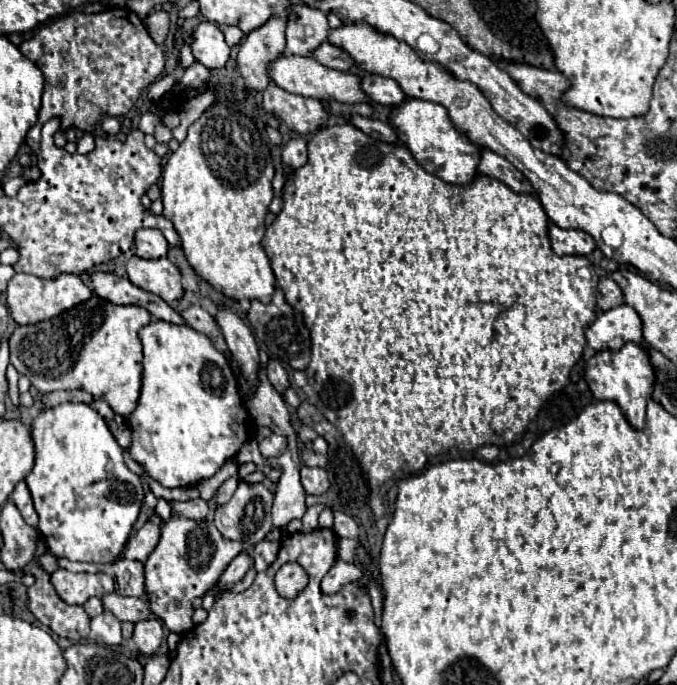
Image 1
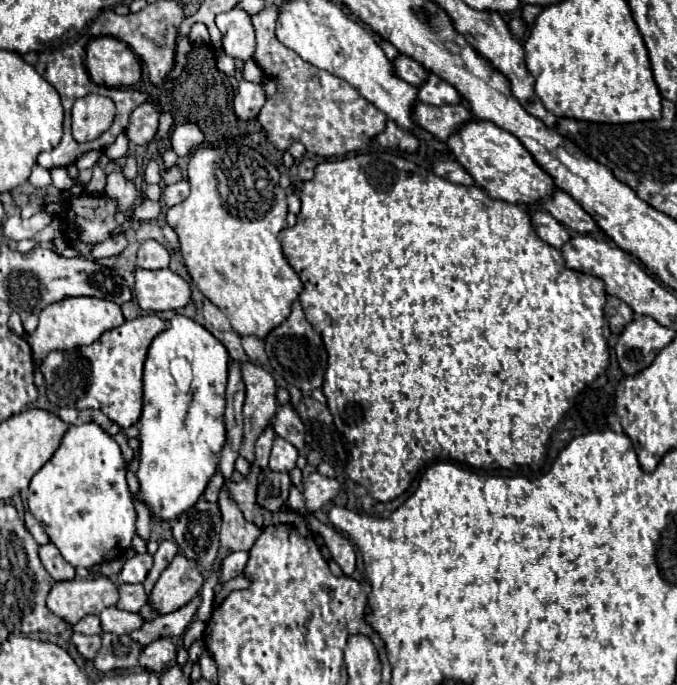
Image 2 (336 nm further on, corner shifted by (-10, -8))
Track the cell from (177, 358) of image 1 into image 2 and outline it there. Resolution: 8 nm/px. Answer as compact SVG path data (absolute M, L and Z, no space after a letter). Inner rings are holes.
M176 314L170 322L168 328L154 338L148 350L148 358L144 364L144 406L142 406L142 416L140 416L140 468L136 472L140 490L138 490L138 500L144 502L150 508L150 514L160 518L160 520L174 520L188 508L192 508L198 498L204 494L204 488L208 480L214 476L218 462L220 462L220 452L226 442L226 428L224 428L224 404L226 404L226 380L228 380L228 350L224 344L214 338L204 326L194 322L188 316ZM184 356L190 358L192 370L194 370L194 380L190 386L188 394L178 392L172 374L168 372L168 364L172 358Z

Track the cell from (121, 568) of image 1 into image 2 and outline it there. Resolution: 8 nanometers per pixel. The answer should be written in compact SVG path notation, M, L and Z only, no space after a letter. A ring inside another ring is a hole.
M122 584L118 590L120 590L120 600L116 608L124 608L126 612L140 612L140 608L148 602L142 584Z

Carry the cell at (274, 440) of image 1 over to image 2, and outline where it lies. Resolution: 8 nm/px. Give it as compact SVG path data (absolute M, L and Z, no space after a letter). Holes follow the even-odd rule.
M276 436L274 438L274 446L272 446L272 454L270 454L270 470L274 472L290 472L296 466L296 458L298 458L298 450L286 442L284 438Z

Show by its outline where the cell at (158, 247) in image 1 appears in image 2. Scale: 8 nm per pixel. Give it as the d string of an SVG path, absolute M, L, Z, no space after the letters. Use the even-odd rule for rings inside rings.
M146 240L138 250L138 268L160 270L160 268L168 268L168 262L170 262L168 250L156 240Z

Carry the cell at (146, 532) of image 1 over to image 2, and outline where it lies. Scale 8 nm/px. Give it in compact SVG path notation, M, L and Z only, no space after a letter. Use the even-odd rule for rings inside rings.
M136 554L126 558L122 572L118 574L118 584L136 584L144 582L148 570L152 568L152 556L146 554Z

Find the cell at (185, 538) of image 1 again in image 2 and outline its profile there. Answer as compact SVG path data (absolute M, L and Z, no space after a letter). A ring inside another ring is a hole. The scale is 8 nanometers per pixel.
M178 554L158 578L150 594L150 606L156 614L170 614L188 604L200 592L202 584L204 578L196 564Z

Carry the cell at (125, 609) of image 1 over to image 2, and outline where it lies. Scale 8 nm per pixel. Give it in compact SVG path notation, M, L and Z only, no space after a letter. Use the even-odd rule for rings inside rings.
M116 606L106 608L100 614L100 624L102 624L102 632L110 632L110 634L130 634L132 630L142 626L142 616L134 614L134 612L124 612L118 610Z

